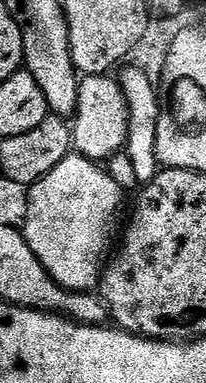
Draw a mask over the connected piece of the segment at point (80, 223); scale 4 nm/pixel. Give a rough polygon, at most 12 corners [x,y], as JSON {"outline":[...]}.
{"outline":[[71,152],[22,233],[62,288],[97,285],[124,189]]}

